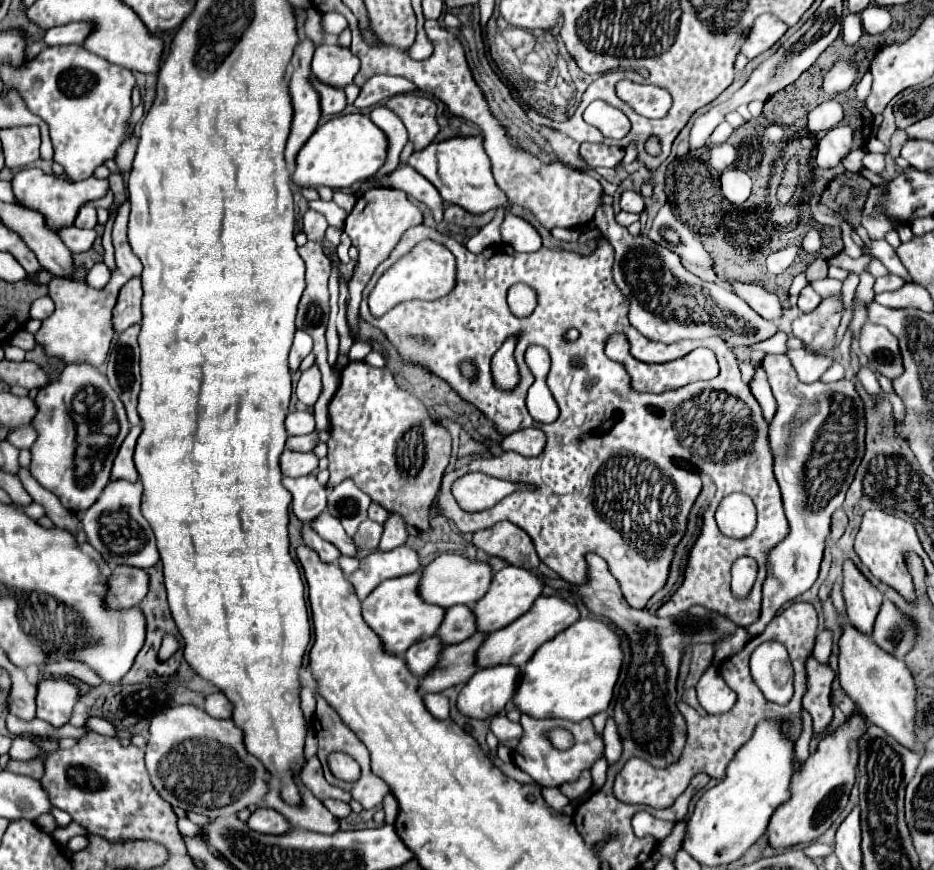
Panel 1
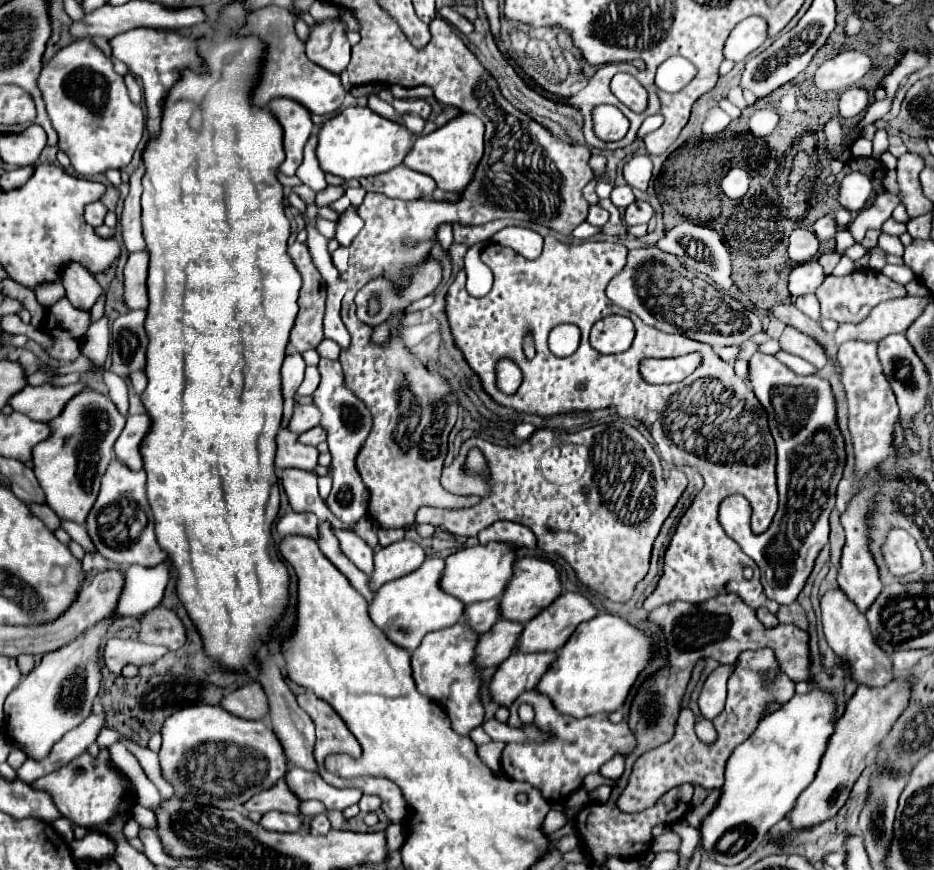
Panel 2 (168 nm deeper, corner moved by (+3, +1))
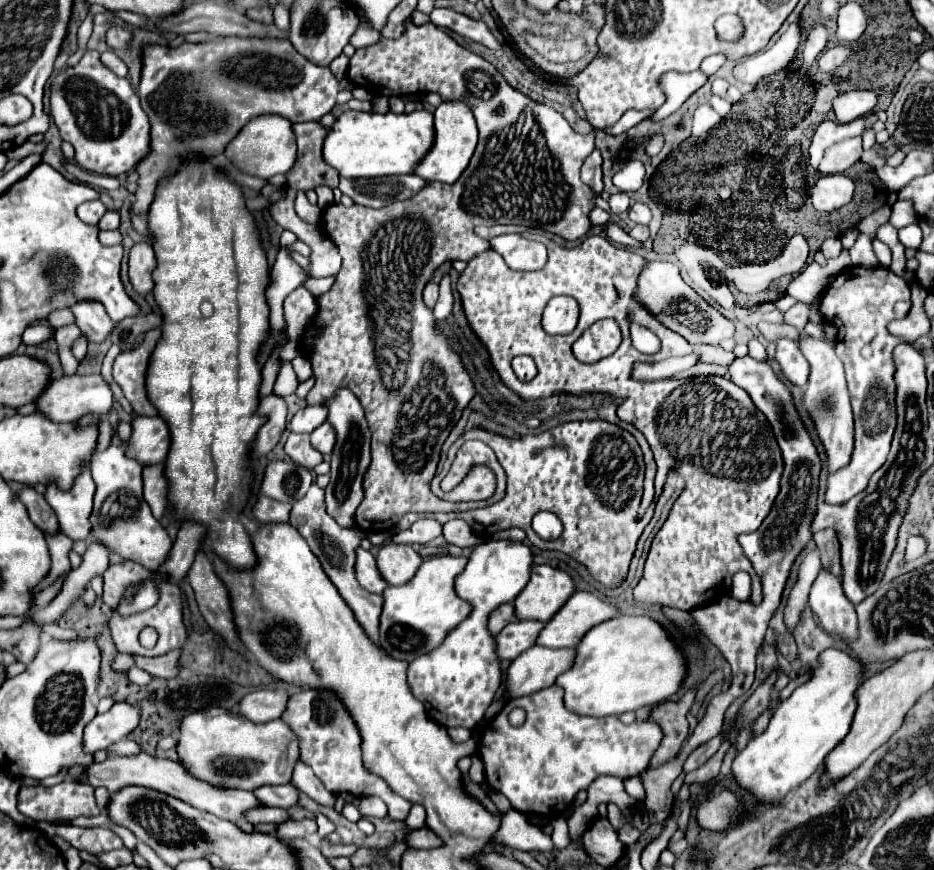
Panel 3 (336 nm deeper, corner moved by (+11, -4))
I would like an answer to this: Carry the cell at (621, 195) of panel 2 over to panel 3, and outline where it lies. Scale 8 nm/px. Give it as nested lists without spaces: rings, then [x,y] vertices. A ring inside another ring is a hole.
[[[618,192],[618,194],[610,196],[608,204],[610,204],[610,210],[612,210],[614,214],[622,214],[622,212],[628,210],[628,206],[630,206],[630,198],[628,198],[628,194]]]

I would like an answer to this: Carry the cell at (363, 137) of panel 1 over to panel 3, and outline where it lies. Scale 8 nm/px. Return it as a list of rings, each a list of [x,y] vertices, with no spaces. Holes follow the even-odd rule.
[[[348,110],[342,116],[338,116],[338,120],[334,122],[332,132],[326,136],[324,140],[324,160],[334,166],[338,170],[340,176],[346,178],[374,178],[374,176],[392,176],[392,174],[414,174],[414,168],[418,166],[418,160],[422,160],[422,156],[426,156],[426,152],[430,152],[430,144],[434,144],[434,116],[430,110],[414,110],[410,114],[394,114],[394,112],[386,112],[386,114],[378,114],[378,112],[354,112]]]

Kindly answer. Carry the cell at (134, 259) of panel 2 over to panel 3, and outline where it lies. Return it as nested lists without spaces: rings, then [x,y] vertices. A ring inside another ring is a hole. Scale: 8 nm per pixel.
[[[142,240],[142,242],[136,242],[130,250],[130,260],[128,260],[128,266],[130,266],[130,282],[134,286],[136,292],[140,294],[148,294],[154,286],[152,282],[152,272],[156,268],[156,256],[154,256],[154,248],[148,240]]]

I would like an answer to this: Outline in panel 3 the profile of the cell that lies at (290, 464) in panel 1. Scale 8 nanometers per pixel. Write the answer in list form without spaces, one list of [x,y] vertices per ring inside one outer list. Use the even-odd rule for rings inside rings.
[[[290,434],[284,450],[290,460],[308,470],[312,470],[316,464],[322,462],[322,454],[310,444],[310,434]]]

